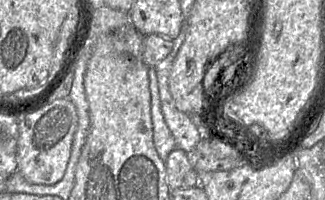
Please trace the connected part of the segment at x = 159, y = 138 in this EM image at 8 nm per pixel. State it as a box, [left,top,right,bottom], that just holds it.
[148,67,177,162]

